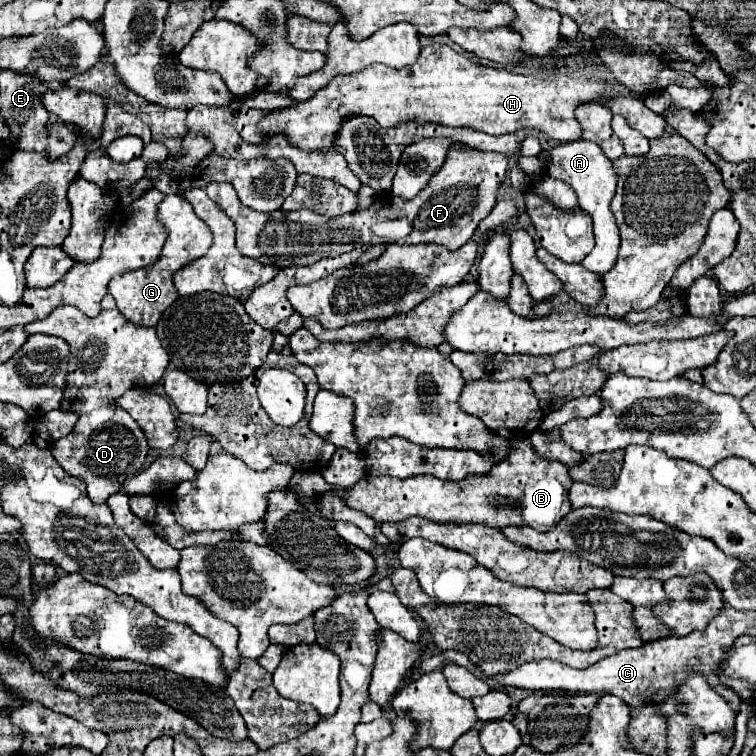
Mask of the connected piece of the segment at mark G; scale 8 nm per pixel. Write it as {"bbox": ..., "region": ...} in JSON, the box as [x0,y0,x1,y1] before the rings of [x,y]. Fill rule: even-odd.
{"bbox":[109,195,213,327],"region":[[[167,195],[163,199],[163,203],[159,205],[159,221],[169,231],[169,237],[163,245],[159,259],[149,267],[129,271],[125,275],[111,279],[109,283],[109,293],[113,295],[121,315],[129,319],[129,323],[145,325],[145,327],[155,327],[157,321],[161,319],[161,313],[179,297],[173,285],[173,273],[183,269],[187,263],[203,257],[213,241],[211,229],[195,215],[191,203],[181,195]]]}

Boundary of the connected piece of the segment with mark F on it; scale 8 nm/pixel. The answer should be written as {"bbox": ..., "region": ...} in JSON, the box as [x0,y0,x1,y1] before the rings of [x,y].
{"bbox":[205,145,507,267],"region":[[[461,145],[461,149],[453,149],[449,153],[445,165],[429,179],[429,185],[417,197],[405,201],[401,197],[381,195],[371,207],[341,217],[323,217],[309,209],[293,213],[259,213],[243,207],[229,183],[211,183],[205,191],[209,199],[235,221],[237,249],[243,255],[261,263],[291,267],[311,265],[323,257],[337,257],[357,249],[357,245],[435,243],[447,249],[459,249],[465,241],[471,241],[477,225],[493,211],[505,173],[507,157],[503,153],[465,149]]]}

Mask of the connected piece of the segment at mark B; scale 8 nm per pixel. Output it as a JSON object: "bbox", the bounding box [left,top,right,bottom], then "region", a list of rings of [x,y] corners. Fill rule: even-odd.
{"bbox":[345,439,573,531],"region":[[[529,439],[515,441],[513,453],[505,461],[495,465],[487,475],[471,475],[463,481],[441,481],[429,475],[415,475],[409,479],[395,477],[363,477],[349,489],[345,503],[351,509],[359,509],[377,523],[403,521],[407,517],[425,517],[435,523],[481,523],[489,527],[529,525],[539,531],[549,531],[571,509],[567,501],[573,481],[567,467],[559,461],[537,457]]]}

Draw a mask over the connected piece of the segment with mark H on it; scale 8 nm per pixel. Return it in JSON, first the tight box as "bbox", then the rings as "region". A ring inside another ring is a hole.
{"bbox":[257,43,631,153],"region":[[[431,43],[411,67],[393,69],[387,65],[369,65],[359,73],[335,77],[309,101],[275,109],[263,117],[257,131],[263,135],[263,143],[275,135],[283,135],[289,145],[317,153],[335,149],[341,123],[353,115],[373,117],[385,129],[397,127],[399,123],[439,123],[445,127],[469,127],[495,137],[521,129],[537,129],[555,141],[579,141],[581,125],[575,119],[577,105],[607,99],[615,93],[631,95],[625,87],[615,85],[611,89],[611,85],[599,79],[573,75],[537,79],[505,69],[491,69],[473,63],[449,45]]]}

